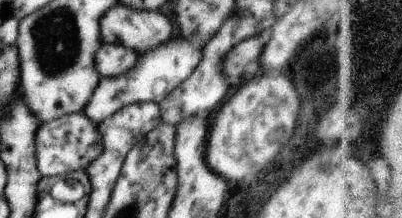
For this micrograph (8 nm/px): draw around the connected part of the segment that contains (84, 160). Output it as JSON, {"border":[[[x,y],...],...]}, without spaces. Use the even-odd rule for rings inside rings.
{"border":[[[71,113],[63,119],[55,119],[41,125],[35,137],[35,147],[35,165],[37,170],[41,171],[40,176],[66,175],[79,169],[86,171],[87,165],[103,153],[99,131],[83,113]]]}

